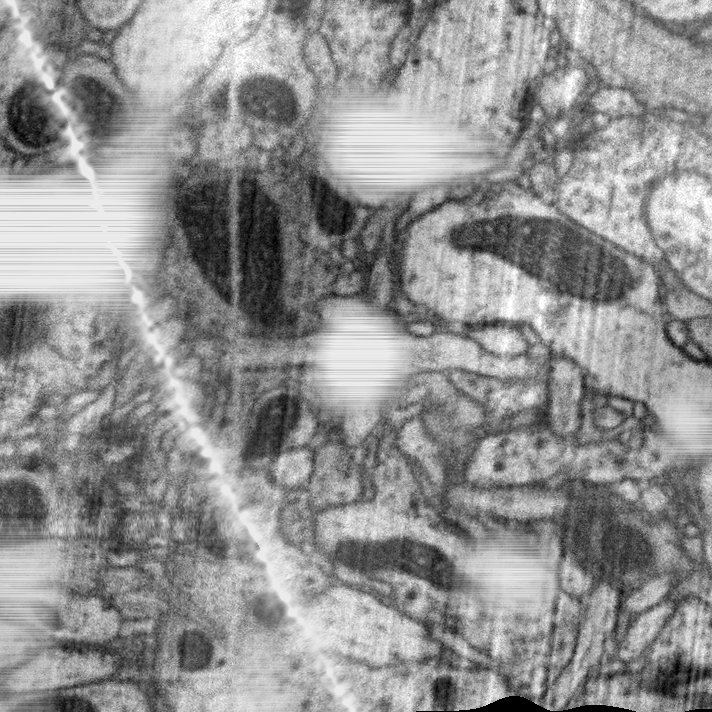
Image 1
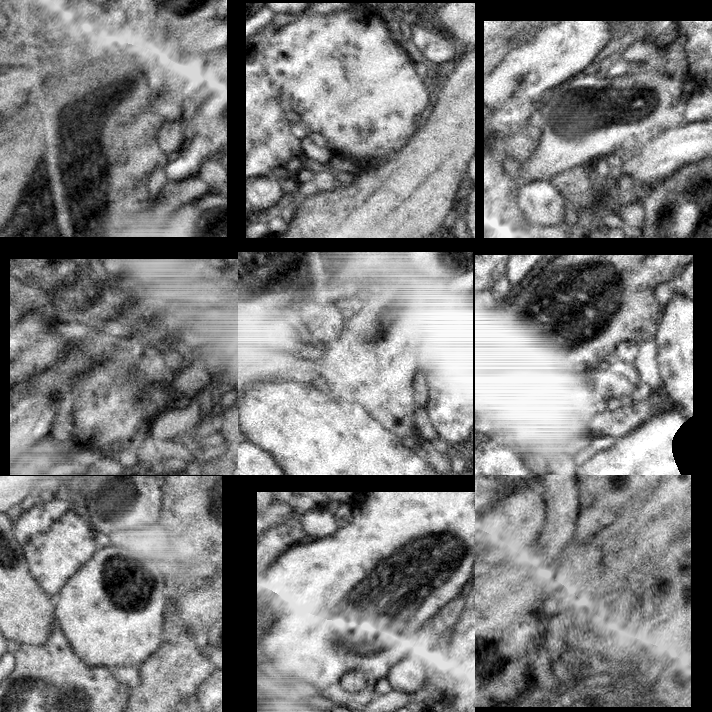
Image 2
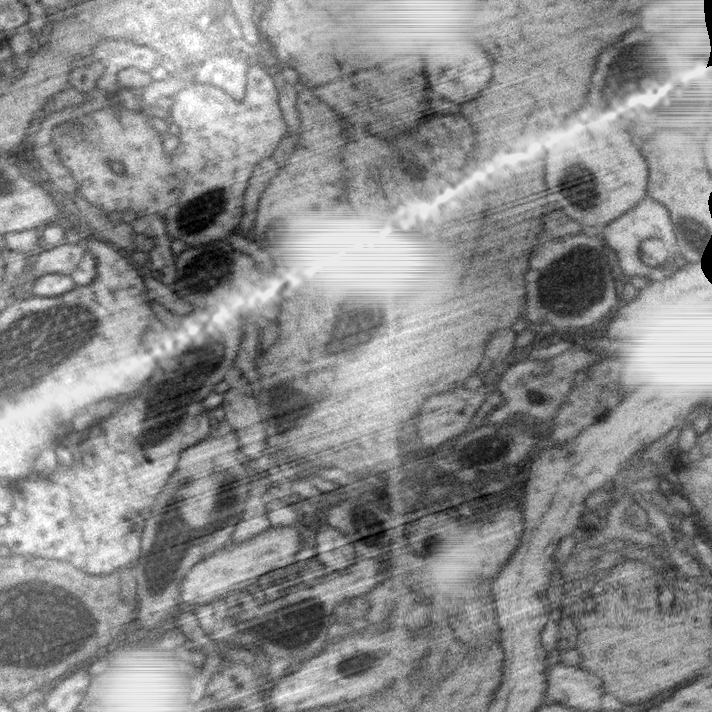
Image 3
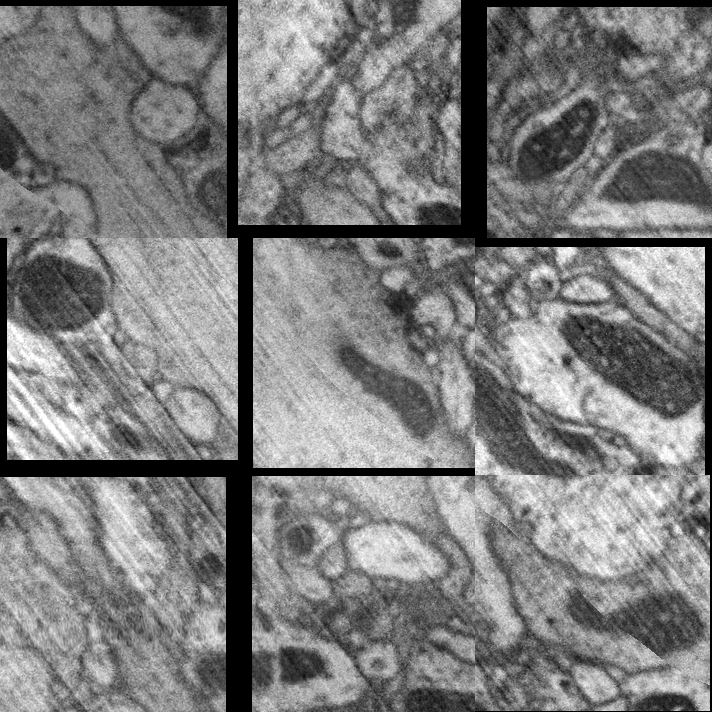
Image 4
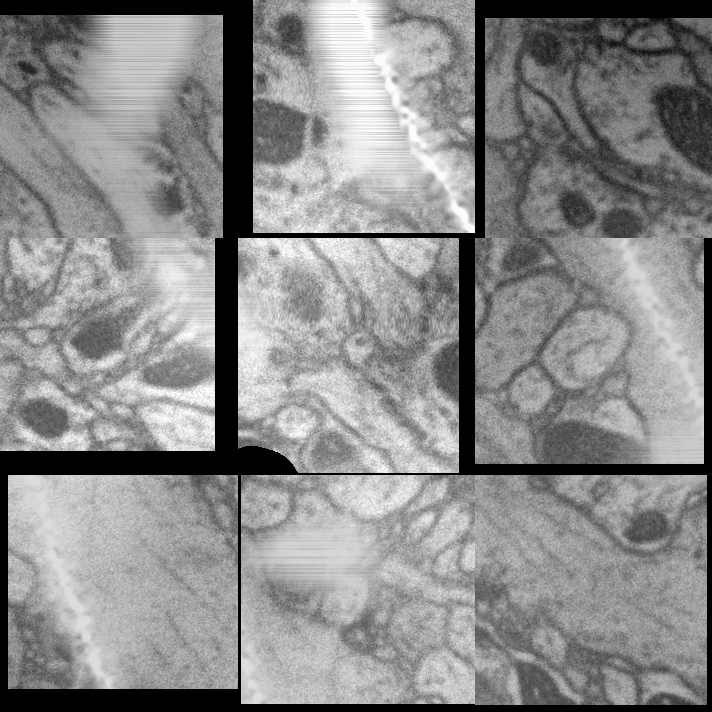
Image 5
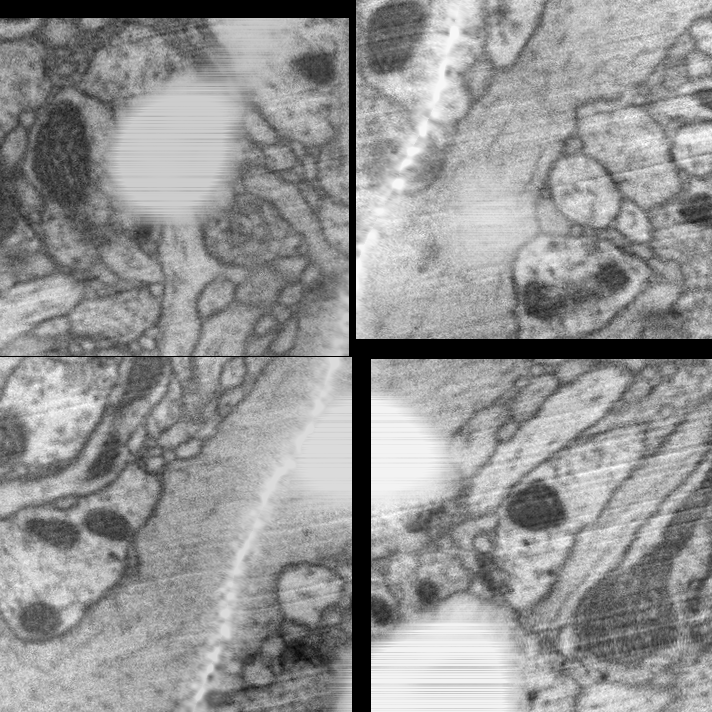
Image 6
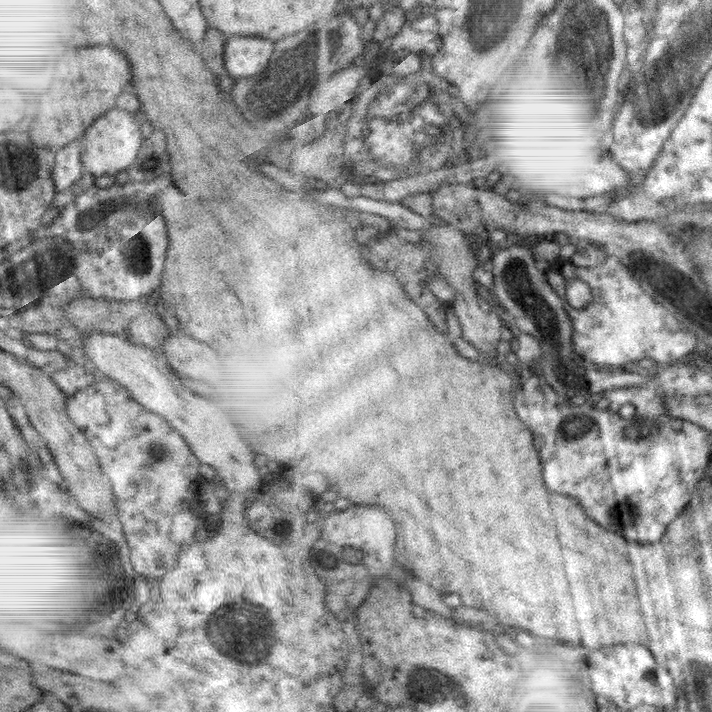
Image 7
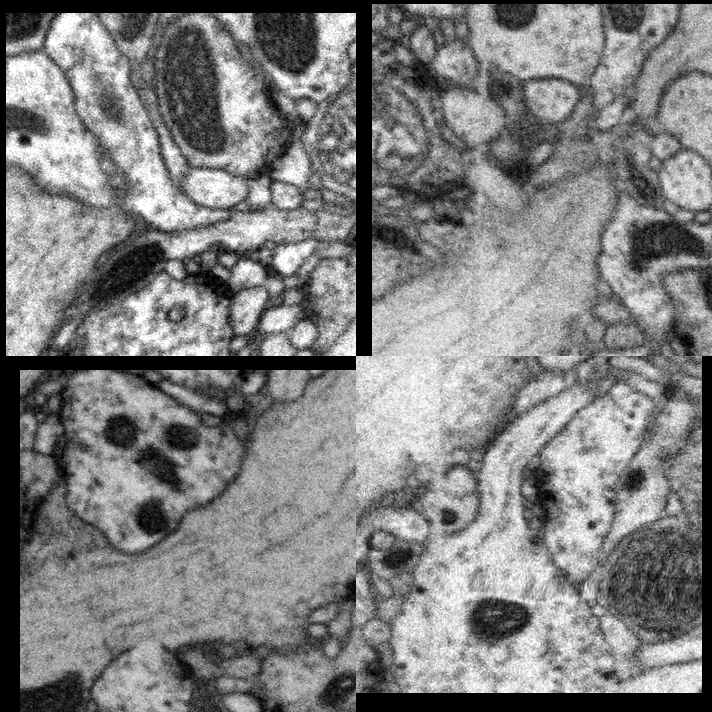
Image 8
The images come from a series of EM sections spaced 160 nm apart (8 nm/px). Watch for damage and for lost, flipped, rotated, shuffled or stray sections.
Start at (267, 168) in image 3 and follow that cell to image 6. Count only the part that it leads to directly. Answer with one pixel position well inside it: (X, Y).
(217, 295)

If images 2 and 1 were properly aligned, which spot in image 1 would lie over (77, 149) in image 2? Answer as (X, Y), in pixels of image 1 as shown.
(262, 285)

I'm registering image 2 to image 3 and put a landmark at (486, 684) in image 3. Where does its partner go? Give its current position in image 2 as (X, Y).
(580, 537)

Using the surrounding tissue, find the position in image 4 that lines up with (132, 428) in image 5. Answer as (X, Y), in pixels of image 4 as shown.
(565, 252)

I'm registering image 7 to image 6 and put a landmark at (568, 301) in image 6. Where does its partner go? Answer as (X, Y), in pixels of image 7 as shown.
(106, 269)

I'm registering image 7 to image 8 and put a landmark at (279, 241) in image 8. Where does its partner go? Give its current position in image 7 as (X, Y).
(485, 229)

